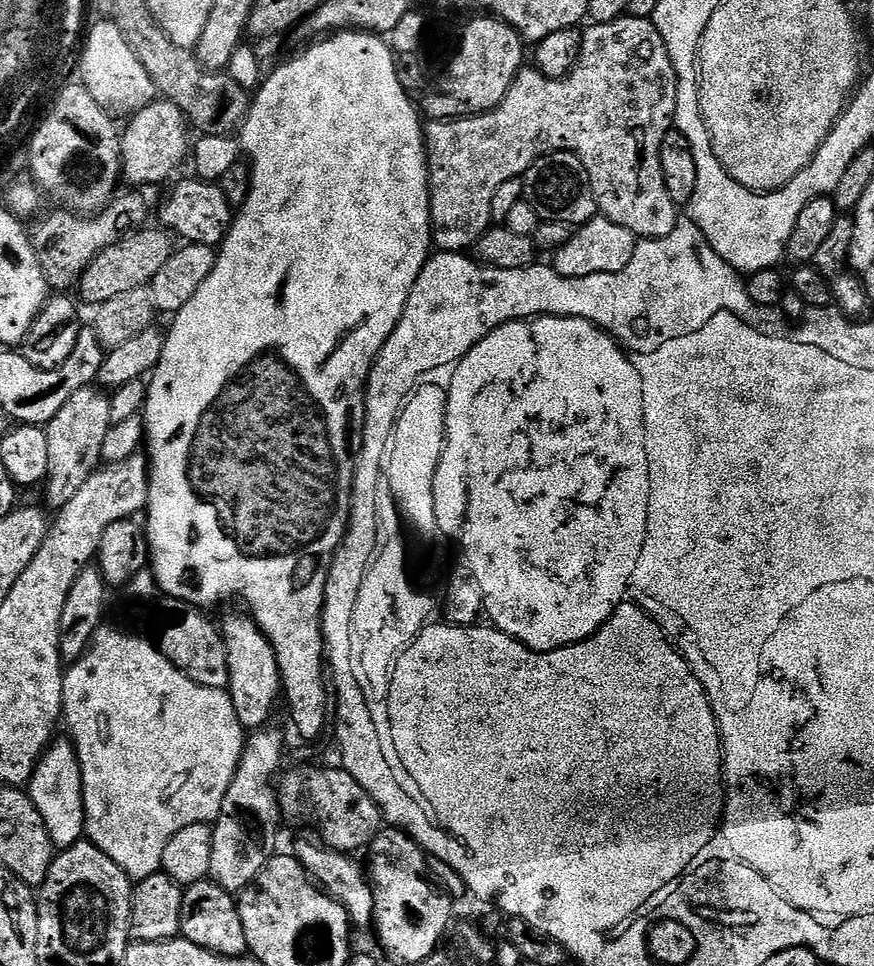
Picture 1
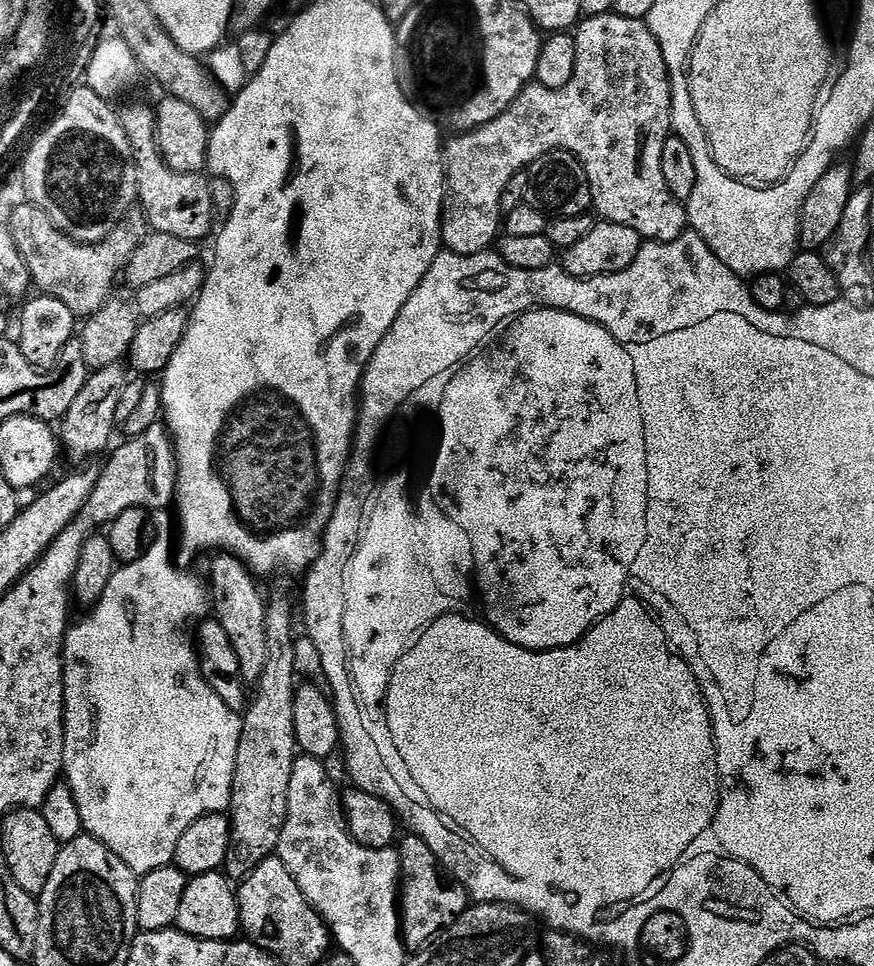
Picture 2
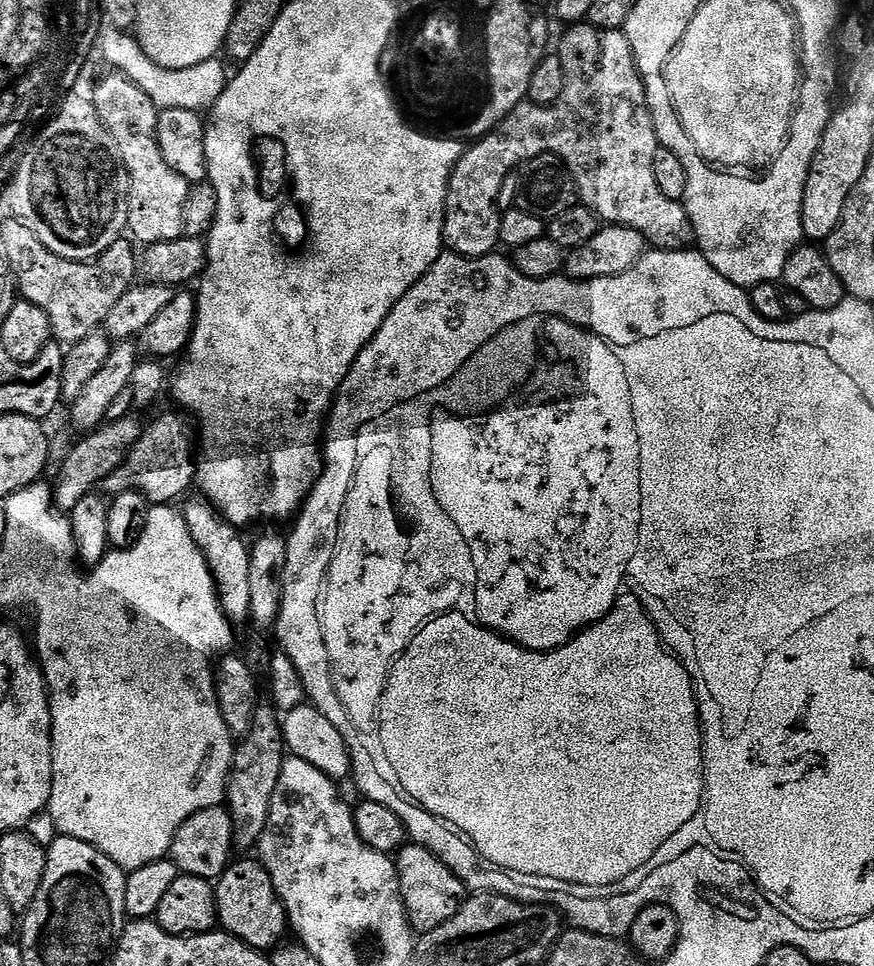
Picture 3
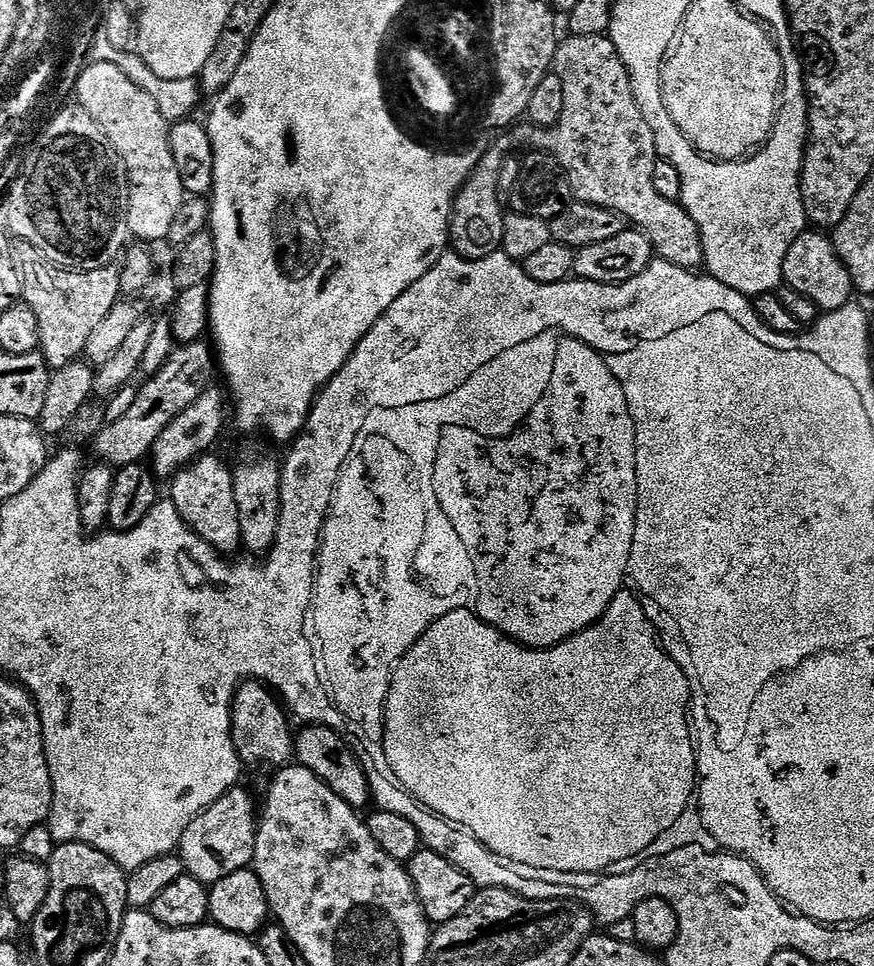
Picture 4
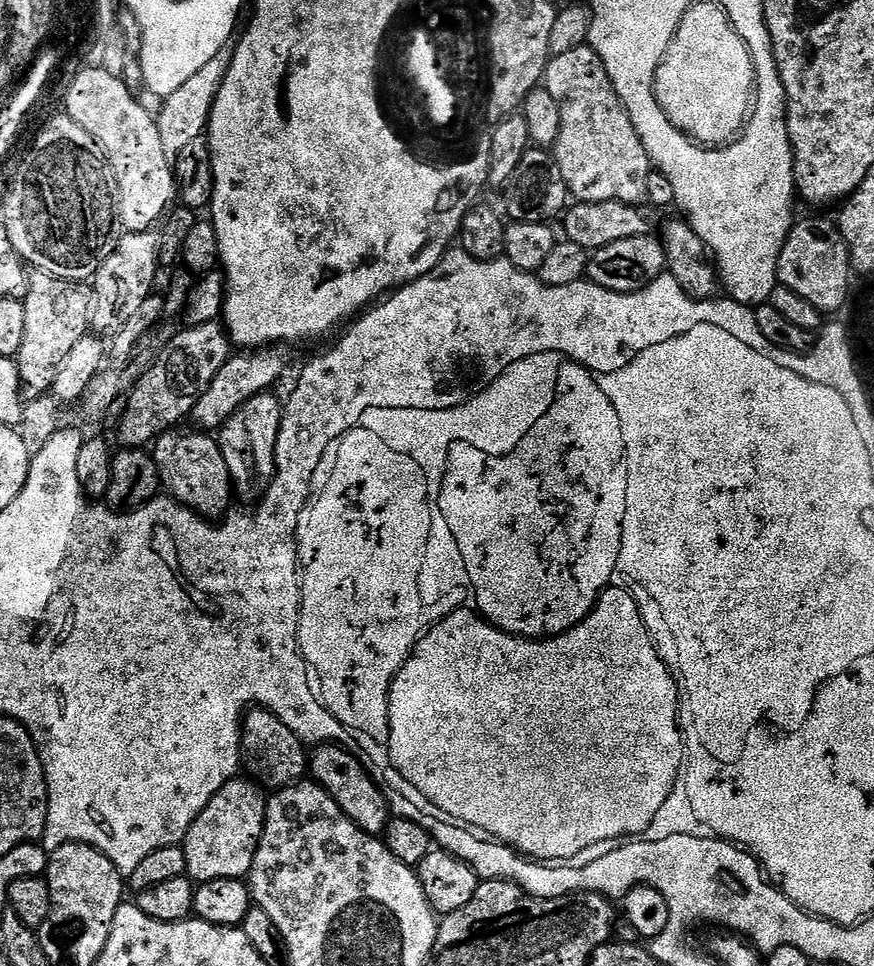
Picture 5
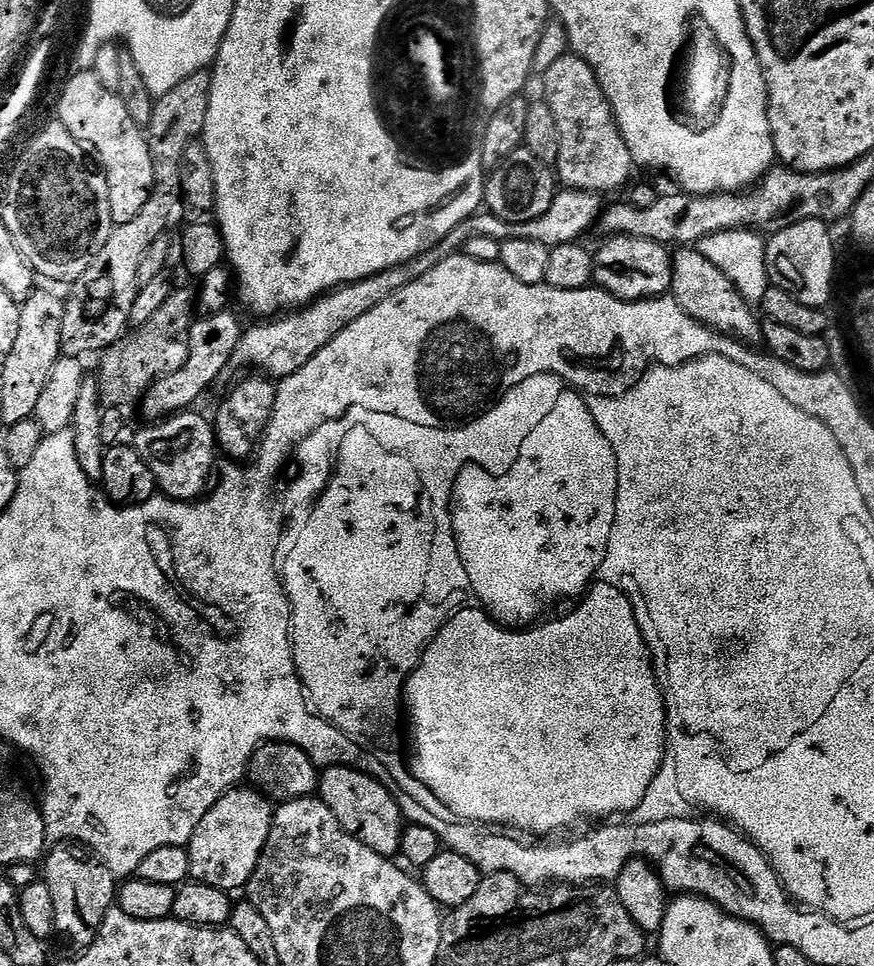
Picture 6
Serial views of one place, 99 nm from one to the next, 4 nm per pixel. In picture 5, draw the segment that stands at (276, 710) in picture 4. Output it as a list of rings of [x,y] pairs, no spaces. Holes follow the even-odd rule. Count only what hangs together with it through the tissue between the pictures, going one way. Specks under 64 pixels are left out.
[[[256,706],[244,713],[240,726],[240,763],[243,771],[261,789],[279,790],[305,779],[310,768],[310,752],[304,741],[294,734],[294,730],[286,726],[283,715]]]

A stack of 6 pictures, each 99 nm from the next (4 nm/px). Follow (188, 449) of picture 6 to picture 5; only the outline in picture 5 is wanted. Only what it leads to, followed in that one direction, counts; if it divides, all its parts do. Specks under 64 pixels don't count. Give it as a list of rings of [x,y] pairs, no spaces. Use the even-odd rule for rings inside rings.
[[[180,431],[165,432],[151,449],[163,491],[177,504],[183,504],[185,508],[204,519],[221,519],[231,509],[230,502],[232,503],[234,498],[232,479],[226,462],[223,461],[221,448],[215,437],[207,431]]]

